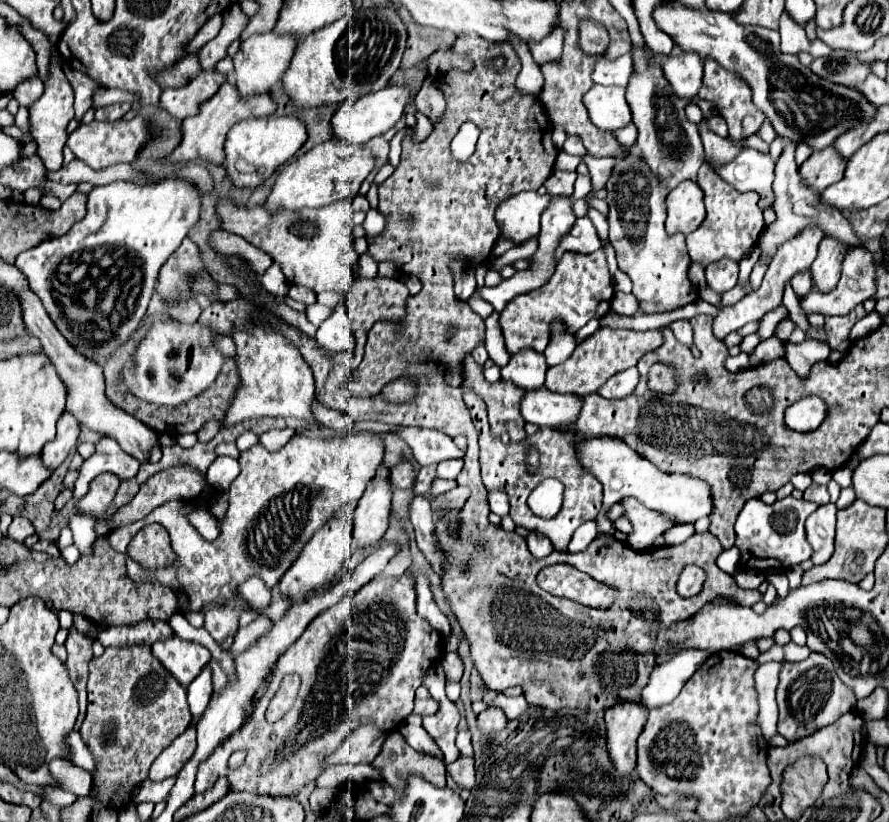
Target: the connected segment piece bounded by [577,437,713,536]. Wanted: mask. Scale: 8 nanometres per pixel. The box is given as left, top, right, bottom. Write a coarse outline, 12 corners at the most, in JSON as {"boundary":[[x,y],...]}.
{"boundary":[[613,437],[581,441],[579,461],[603,485],[607,512],[635,497],[683,523],[713,509],[707,481],[663,473]]}

